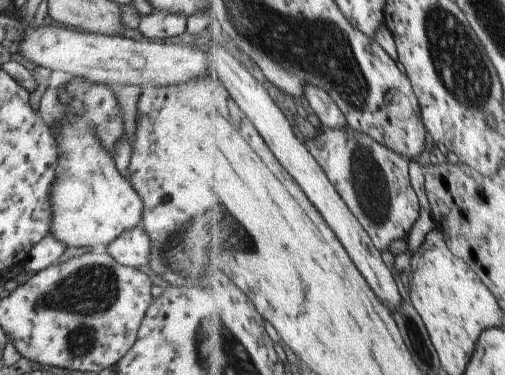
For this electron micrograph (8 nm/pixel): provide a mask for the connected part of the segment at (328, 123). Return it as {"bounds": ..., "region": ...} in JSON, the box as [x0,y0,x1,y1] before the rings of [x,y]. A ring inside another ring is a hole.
{"bounds":[304,85,350,129],"region":[[[307,85],[304,95],[324,127],[339,129],[350,125],[349,119],[343,109],[339,107],[339,103],[325,89],[317,87],[317,85]]]}

